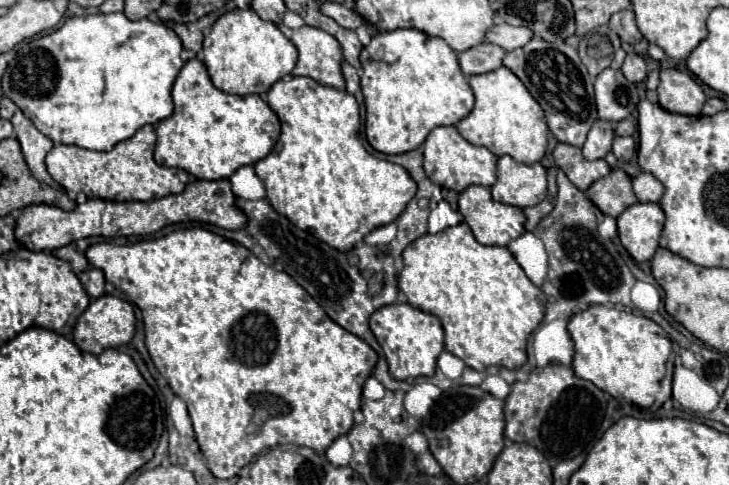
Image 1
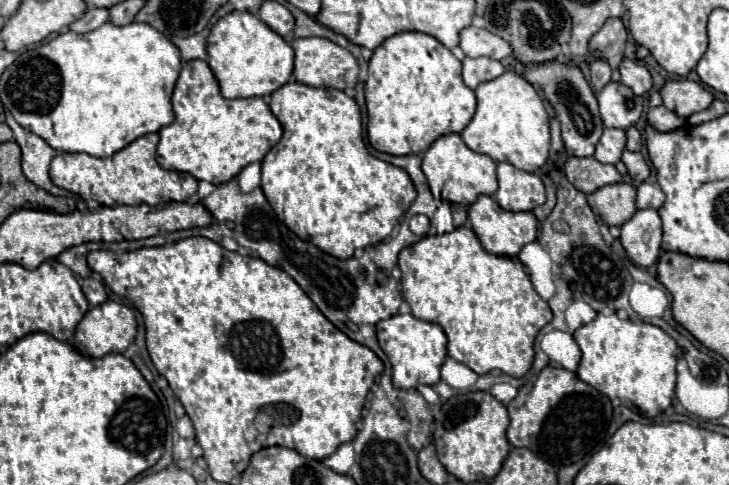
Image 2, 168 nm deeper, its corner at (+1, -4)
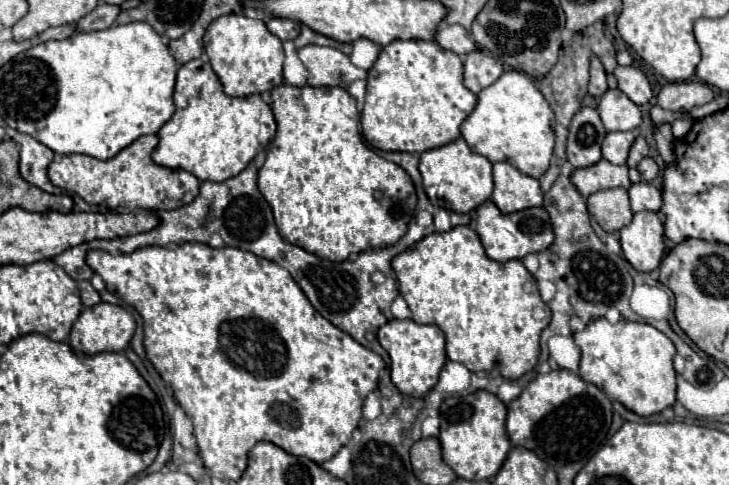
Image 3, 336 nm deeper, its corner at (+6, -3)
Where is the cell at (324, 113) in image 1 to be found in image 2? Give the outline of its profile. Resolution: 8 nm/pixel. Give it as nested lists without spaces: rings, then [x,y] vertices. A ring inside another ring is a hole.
[[[287,82],[271,94],[271,112],[283,126],[283,138],[263,160],[261,188],[287,228],[323,252],[347,260],[357,248],[391,236],[399,218],[417,198],[407,172],[367,152],[361,110],[343,90]]]

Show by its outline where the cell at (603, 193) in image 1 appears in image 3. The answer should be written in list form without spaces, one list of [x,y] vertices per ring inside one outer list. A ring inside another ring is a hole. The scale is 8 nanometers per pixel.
[[[622,187],[596,191],[586,199],[586,205],[588,205],[590,215],[608,233],[618,231],[620,227],[628,225],[632,219],[628,191]]]

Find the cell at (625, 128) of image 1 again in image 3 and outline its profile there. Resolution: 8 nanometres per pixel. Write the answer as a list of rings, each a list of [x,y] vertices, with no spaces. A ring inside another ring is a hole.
[[[636,137],[636,141],[634,141],[634,145],[630,147],[630,155],[628,155],[628,167],[636,167],[638,165],[638,161],[642,159],[642,157],[646,157],[648,155],[648,145],[646,145],[646,139],[644,137]]]

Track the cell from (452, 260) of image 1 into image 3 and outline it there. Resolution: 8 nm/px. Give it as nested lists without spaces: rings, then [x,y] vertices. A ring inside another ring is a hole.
[[[468,225],[452,227],[446,233],[430,233],[400,255],[392,259],[392,269],[398,277],[400,295],[406,299],[412,319],[416,323],[438,325],[446,333],[446,355],[450,361],[466,365],[472,373],[498,371],[506,379],[520,379],[526,371],[534,369],[540,353],[540,333],[550,323],[552,313],[540,299],[536,279],[528,273],[522,261],[512,259],[498,263],[484,253],[476,231]],[[528,281],[528,293],[524,289]],[[536,313],[544,313],[542,319]]]

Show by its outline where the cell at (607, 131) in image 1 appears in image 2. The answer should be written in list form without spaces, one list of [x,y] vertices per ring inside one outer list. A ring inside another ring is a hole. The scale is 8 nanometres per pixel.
[[[605,128],[597,150],[595,150],[595,158],[603,164],[617,164],[621,160],[621,154],[625,150],[625,130],[615,130],[615,128]]]

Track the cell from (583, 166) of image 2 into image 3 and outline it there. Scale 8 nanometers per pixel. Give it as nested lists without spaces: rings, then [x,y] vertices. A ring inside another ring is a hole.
[[[600,159],[598,163],[594,163],[590,167],[574,169],[570,179],[584,197],[588,197],[600,189],[612,189],[612,187],[628,189],[632,185],[628,179],[628,167],[618,167],[618,165],[606,163],[606,159]]]

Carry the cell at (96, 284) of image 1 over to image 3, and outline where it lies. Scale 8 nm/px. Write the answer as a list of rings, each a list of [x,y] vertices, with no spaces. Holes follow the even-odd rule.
[[[78,281],[78,289],[80,289],[80,297],[82,297],[84,307],[92,307],[100,301],[100,295],[96,293],[96,289],[92,287],[90,281]]]

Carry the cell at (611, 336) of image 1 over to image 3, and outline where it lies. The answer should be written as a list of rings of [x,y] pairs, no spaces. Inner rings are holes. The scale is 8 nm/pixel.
[[[600,317],[590,321],[582,331],[576,331],[574,343],[582,351],[578,375],[606,393],[608,399],[620,401],[636,415],[648,417],[674,405],[676,401],[676,371],[672,357],[676,355],[674,343],[656,327],[648,323],[622,321],[612,325]]]

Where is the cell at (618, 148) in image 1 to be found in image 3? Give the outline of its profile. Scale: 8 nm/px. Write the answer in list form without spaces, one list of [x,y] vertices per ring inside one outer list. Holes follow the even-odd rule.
[[[644,157],[644,159],[638,163],[636,169],[640,171],[640,175],[642,175],[644,181],[652,181],[652,179],[658,175],[658,165],[656,165],[654,159],[650,159],[650,157]]]

